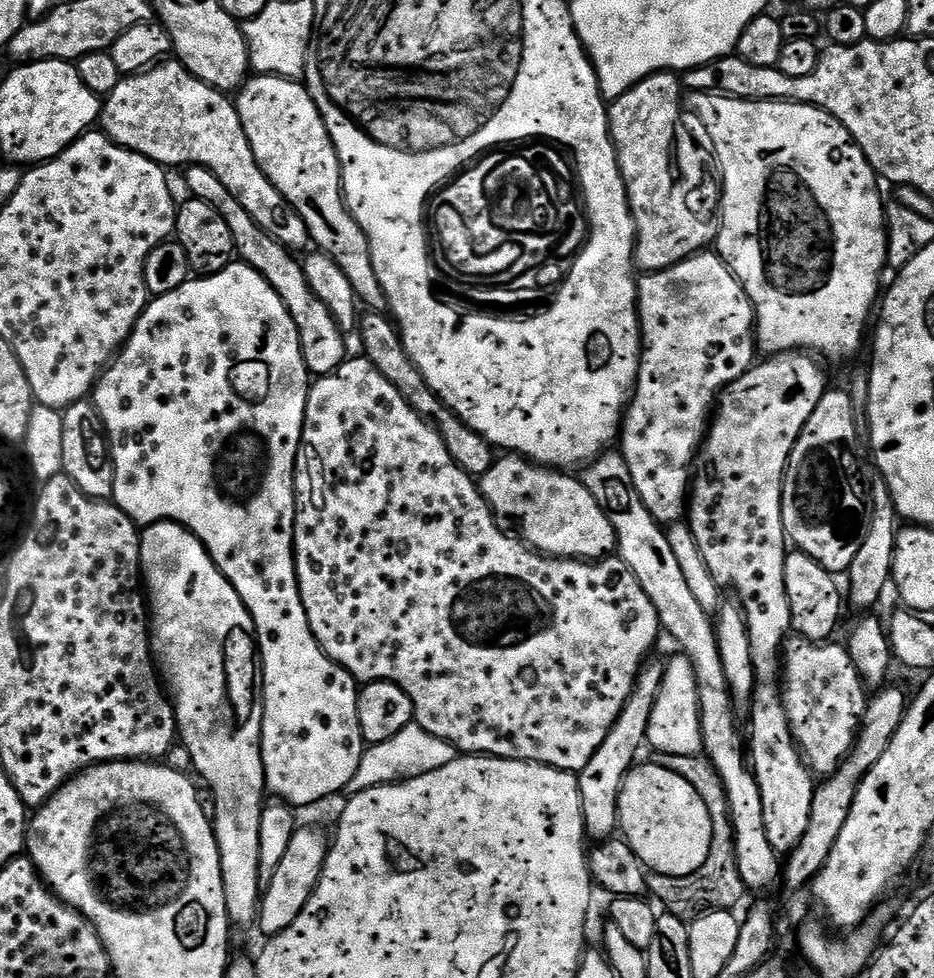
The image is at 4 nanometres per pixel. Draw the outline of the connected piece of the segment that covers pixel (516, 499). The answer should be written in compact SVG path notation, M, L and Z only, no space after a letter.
M525 456L501 457L493 459L490 470L478 480L484 501L501 530L523 540L533 552L562 560L595 562L617 551L608 513L598 506L580 478L564 470L543 468Z

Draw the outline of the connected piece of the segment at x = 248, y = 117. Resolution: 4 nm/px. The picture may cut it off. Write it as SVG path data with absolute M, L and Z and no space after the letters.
M256 74L245 79L240 85L234 96L234 103L238 110L238 118L242 122L242 130L246 130L246 138L250 138L250 150L254 150L258 166L262 166L262 174L270 178L270 182L282 194L284 202L304 219L311 243L319 251L332 256L334 262L338 262L342 274L346 274L346 278L350 278L350 286L354 286L357 301L365 309L387 313L388 299L382 290L382 282L378 282L378 274L374 274L374 262L370 258L366 234L362 234L362 226L354 222L350 210L344 205L344 189L340 183L340 159L326 130L326 122L307 87L299 79Z

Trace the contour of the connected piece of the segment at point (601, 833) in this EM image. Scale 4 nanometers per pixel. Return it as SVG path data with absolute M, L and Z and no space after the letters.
M656 658L649 659L644 667L640 669L634 690L622 706L622 714L618 714L618 722L606 734L606 742L594 750L594 758L586 762L586 766L579 772L580 797L582 798L582 814L584 815L584 830L589 837L592 836L596 842L603 842L617 831L620 823L618 814L618 798L624 785L624 779L628 777L634 765L637 763L636 755L640 747L645 747L648 738L648 727L650 726L650 714L654 714L654 702L658 690L662 686L665 665L659 664Z

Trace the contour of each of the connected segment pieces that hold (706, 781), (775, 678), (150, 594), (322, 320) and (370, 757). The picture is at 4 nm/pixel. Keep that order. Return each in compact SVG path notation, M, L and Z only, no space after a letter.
M652 752L651 763L662 766L666 770L674 770L682 778L695 783L702 802L706 802L706 810L710 810L712 837L710 838L710 854L706 854L706 862L694 870L689 876L663 876L657 872L648 878L648 892L656 895L664 903L663 907L675 914L678 919L688 922L706 912L735 909L735 904L743 896L746 889L742 882L742 874L738 874L738 858L734 842L734 826L730 818L730 802L726 798L726 788L722 786L722 778L718 778L718 770L709 762L707 756L683 756L682 754L666 754Z
M797 350L795 352L781 352L779 354L772 354L767 357L768 360L763 364L763 362L757 362L753 364L752 368L746 374L742 374L742 378L738 378L736 381L732 383L729 388L725 388L723 392L720 393L718 397L718 407L715 409L714 415L708 426L708 434L704 437L704 443L700 445L700 451L696 457L696 463L694 465L694 479L690 484L690 499L686 505L686 523L690 531L694 534L694 542L698 542L698 554L702 554L702 562L706 562L706 570L710 570L710 574L714 578L714 582L720 585L721 589L728 590L728 588L733 588L736 593L734 593L735 599L742 605L744 608L744 617L746 618L746 630L750 634L750 646L752 649L750 650L750 658L752 659L752 665L754 666L754 674L756 675L756 689L754 690L754 694L752 695L752 710L750 713L750 721L752 720L752 736L750 732L750 739L746 744L746 752L750 757L750 763L752 765L752 772L756 776L756 781L758 782L758 790L762 794L762 819L766 822L766 838L770 838L770 846L777 852L777 854L787 854L789 852L794 851L797 846L802 842L802 834L806 834L806 826L810 826L810 814L812 813L812 807L814 806L814 794L816 793L818 784L814 779L814 773L811 768L808 767L808 761L804 759L804 754L800 750L799 744L797 744L796 740L792 736L792 727L790 726L790 718L786 714L786 706L784 705L784 698L782 695L782 684L781 684L781 676L782 676L782 649L785 647L786 641L789 639L790 633L792 632L792 615L790 614L790 598L786 598L786 558L788 557L788 553L790 551L790 541L784 530L784 523L782 522L782 490L784 489L784 475L786 474L786 470L788 469L788 459L790 458L790 454L794 450L794 446L798 442L798 438L802 434L802 430L806 426L806 422L810 422L810 414L814 414L814 406L818 406L818 402L822 402L822 398L824 397L825 392L829 391L830 384L828 384L828 376L826 373L820 369L821 361L817 359L815 355L809 354L804 350Z
M160 520L157 524L147 525L140 533L140 575L143 587L146 589L146 603L150 609L150 643L152 645L152 658L170 693L172 706L176 710L176 727L179 739L184 740L184 748L188 751L188 756L192 759L194 767L200 771L200 776L212 787L212 796L216 799L216 816L214 812L214 827L216 830L216 841L220 851L220 865L222 866L222 882L224 883L224 893L226 894L226 910L228 911L229 925L240 928L248 928L256 920L256 911L260 908L260 928L265 932L265 937L271 938L282 934L302 914L306 902L314 894L314 890L320 881L320 875L324 869L324 863L328 857L330 847L329 837L324 837L316 828L297 827L294 838L290 838L290 846L282 858L282 863L278 865L278 871L274 873L274 878L266 885L268 892L264 896L264 901L260 904L260 891L262 885L258 874L258 826L262 823L262 810L266 803L266 789L264 786L264 763L262 762L262 750L260 749L260 735L262 734L262 722L264 721L264 706L262 703L262 692L258 687L258 645L256 642L256 627L242 602L242 598L234 590L234 586L218 570L218 566L210 558L210 554L204 548L204 544L193 532L176 524L172 520Z
M192 166L185 172L188 173L184 176L184 184L192 191L189 193L195 199L214 206L214 210L222 214L226 226L230 226L236 256L243 263L258 270L262 278L266 278L266 282L274 286L274 294L278 294L278 298L282 298L282 302L290 310L290 318L294 318L294 326L298 326L298 342L309 373L319 378L338 370L338 366L342 366L350 356L348 344L344 341L347 340L346 334L338 326L334 314L330 314L326 304L318 298L318 294L310 290L310 282L306 282L303 263L299 259L295 260L292 257L295 255L288 248L279 244L270 234L266 234L266 230L262 230L262 226L258 226L258 222L254 222L254 218L250 218L250 214L242 210L242 202L238 202L238 198L234 198L234 194L230 194L230 190L222 186L222 182L218 182L212 171Z
M418 723L406 725L394 738L386 738L386 742L378 742L365 747L362 762L358 762L358 770L354 770L354 778L346 782L343 795L351 798L360 792L377 788L383 784L401 784L410 778L422 778L422 774L431 774L441 766L447 766L457 758L456 748L442 738L434 738L434 734L426 734Z

